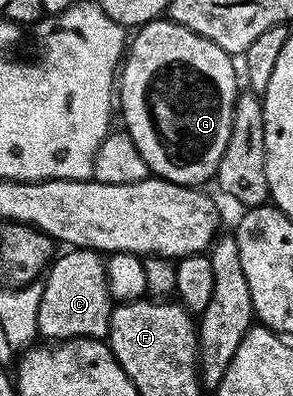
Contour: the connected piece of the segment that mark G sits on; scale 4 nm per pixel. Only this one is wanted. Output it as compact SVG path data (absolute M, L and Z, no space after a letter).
M167 18L151 20L133 36L136 37L133 40L131 37L127 45L126 59L118 76L118 112L124 115L123 127L134 146L138 146L138 154L142 154L153 177L175 184L204 186L215 177L226 142L230 142L238 95L237 65L236 68L232 65L233 57L226 50Z

